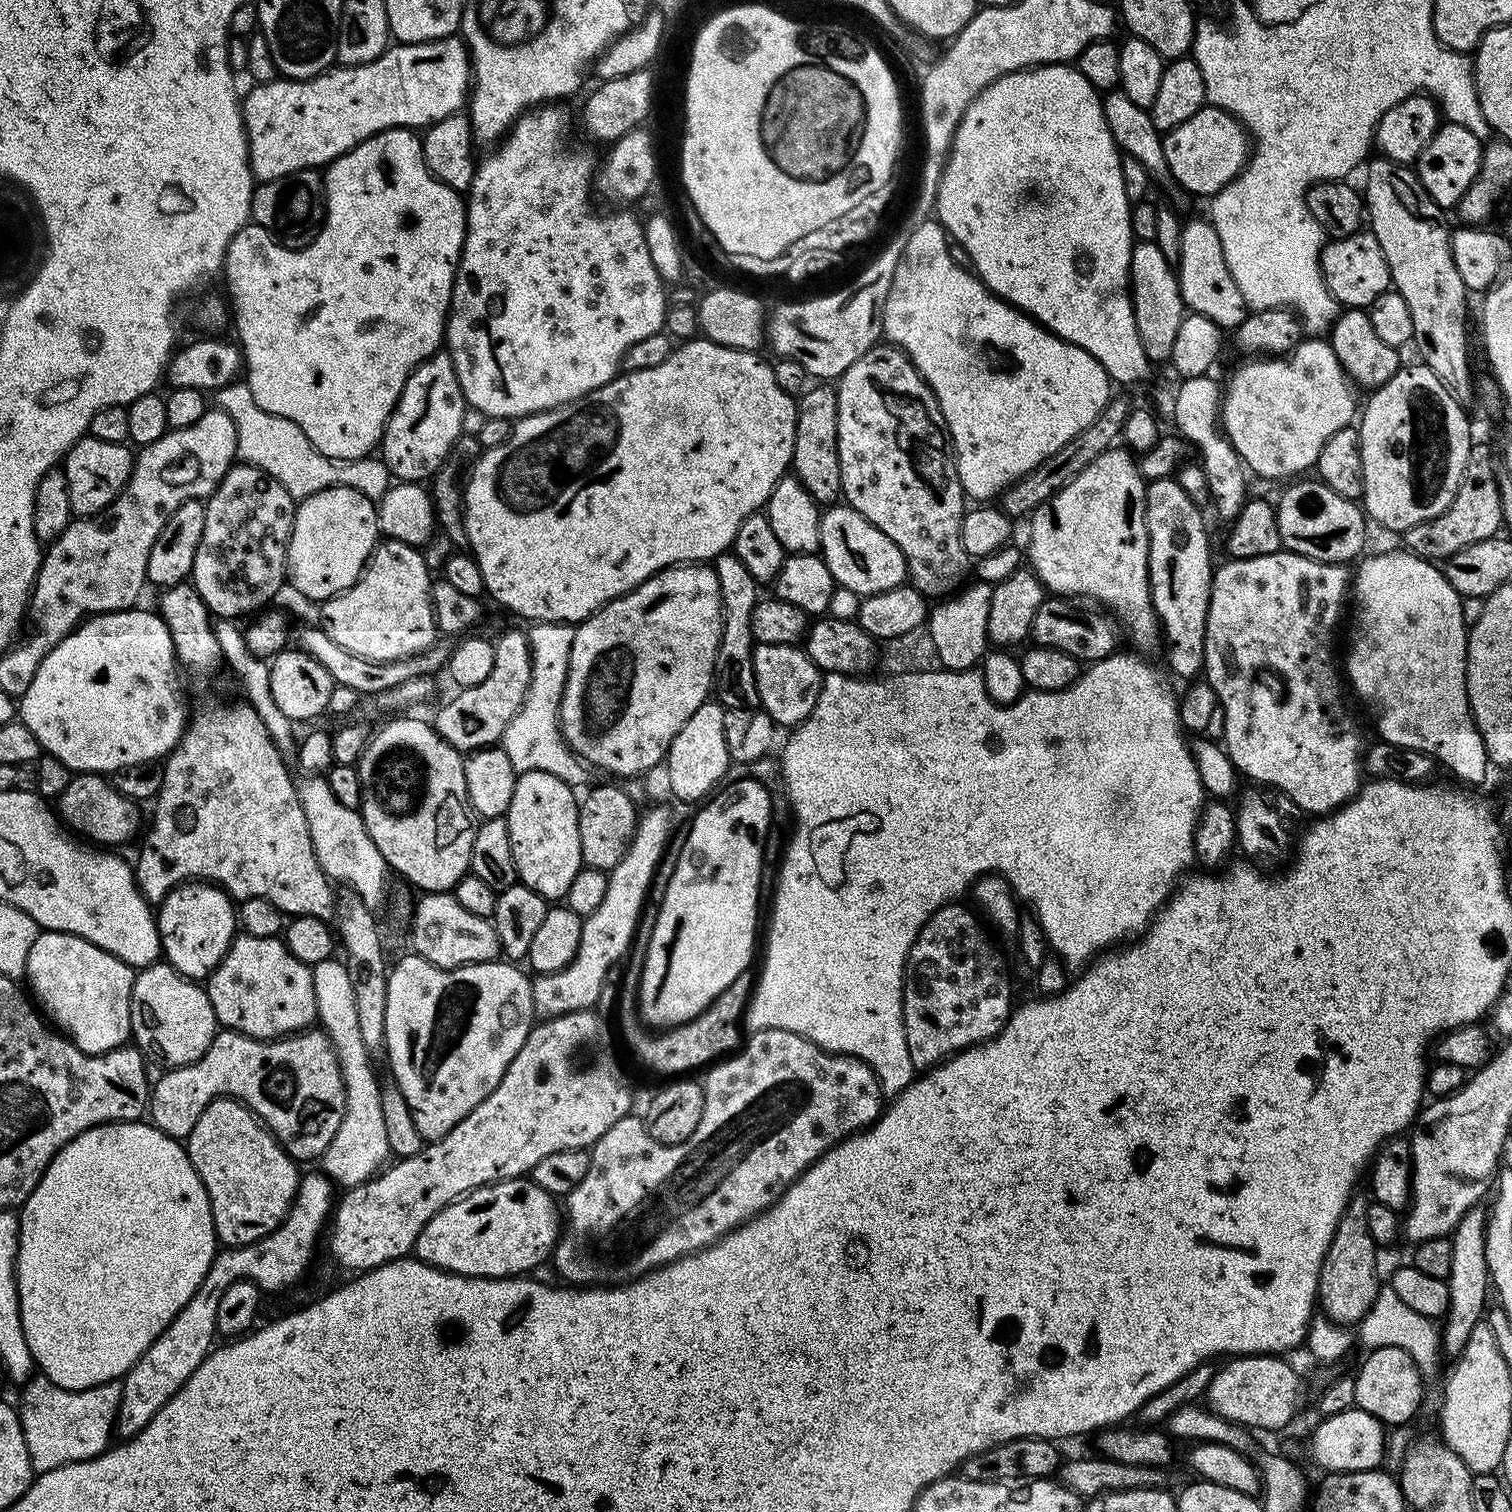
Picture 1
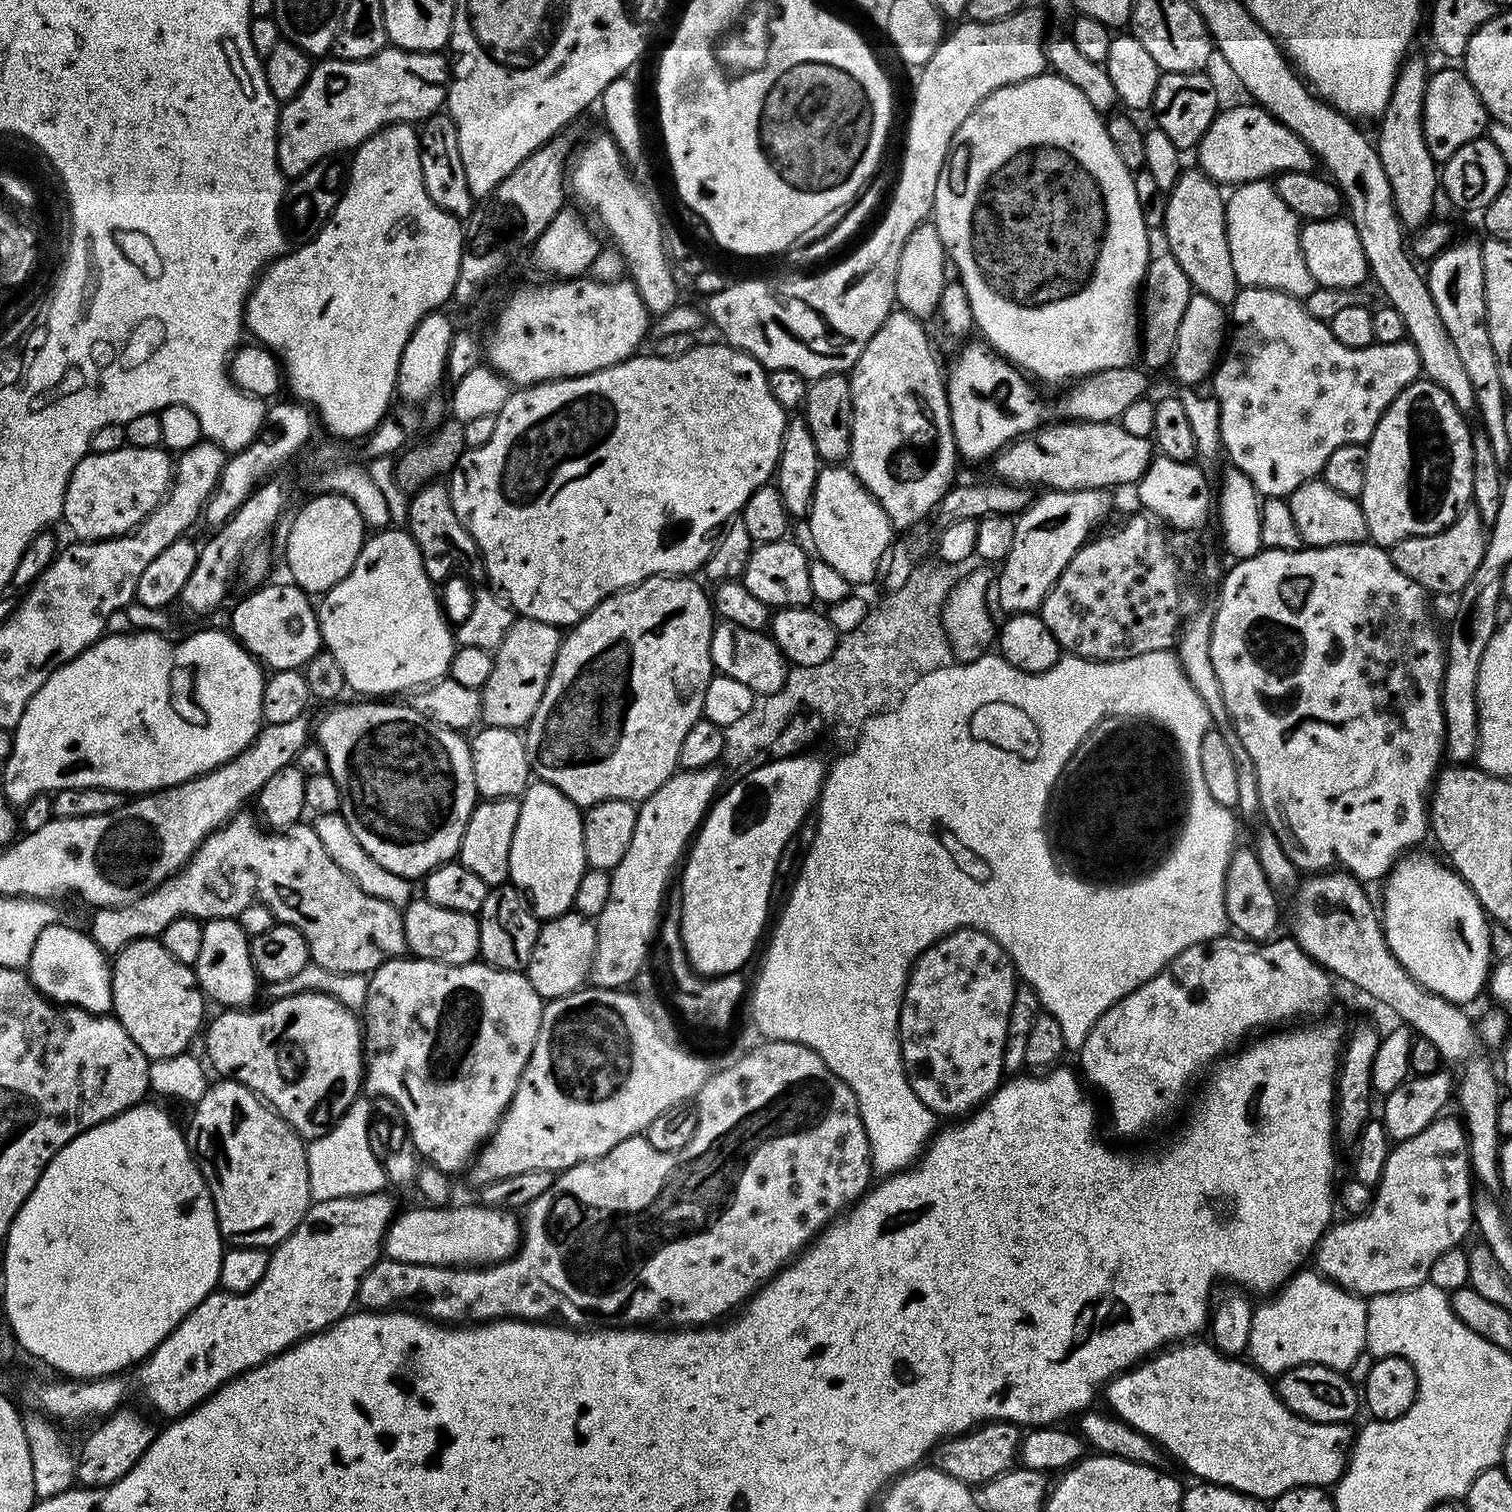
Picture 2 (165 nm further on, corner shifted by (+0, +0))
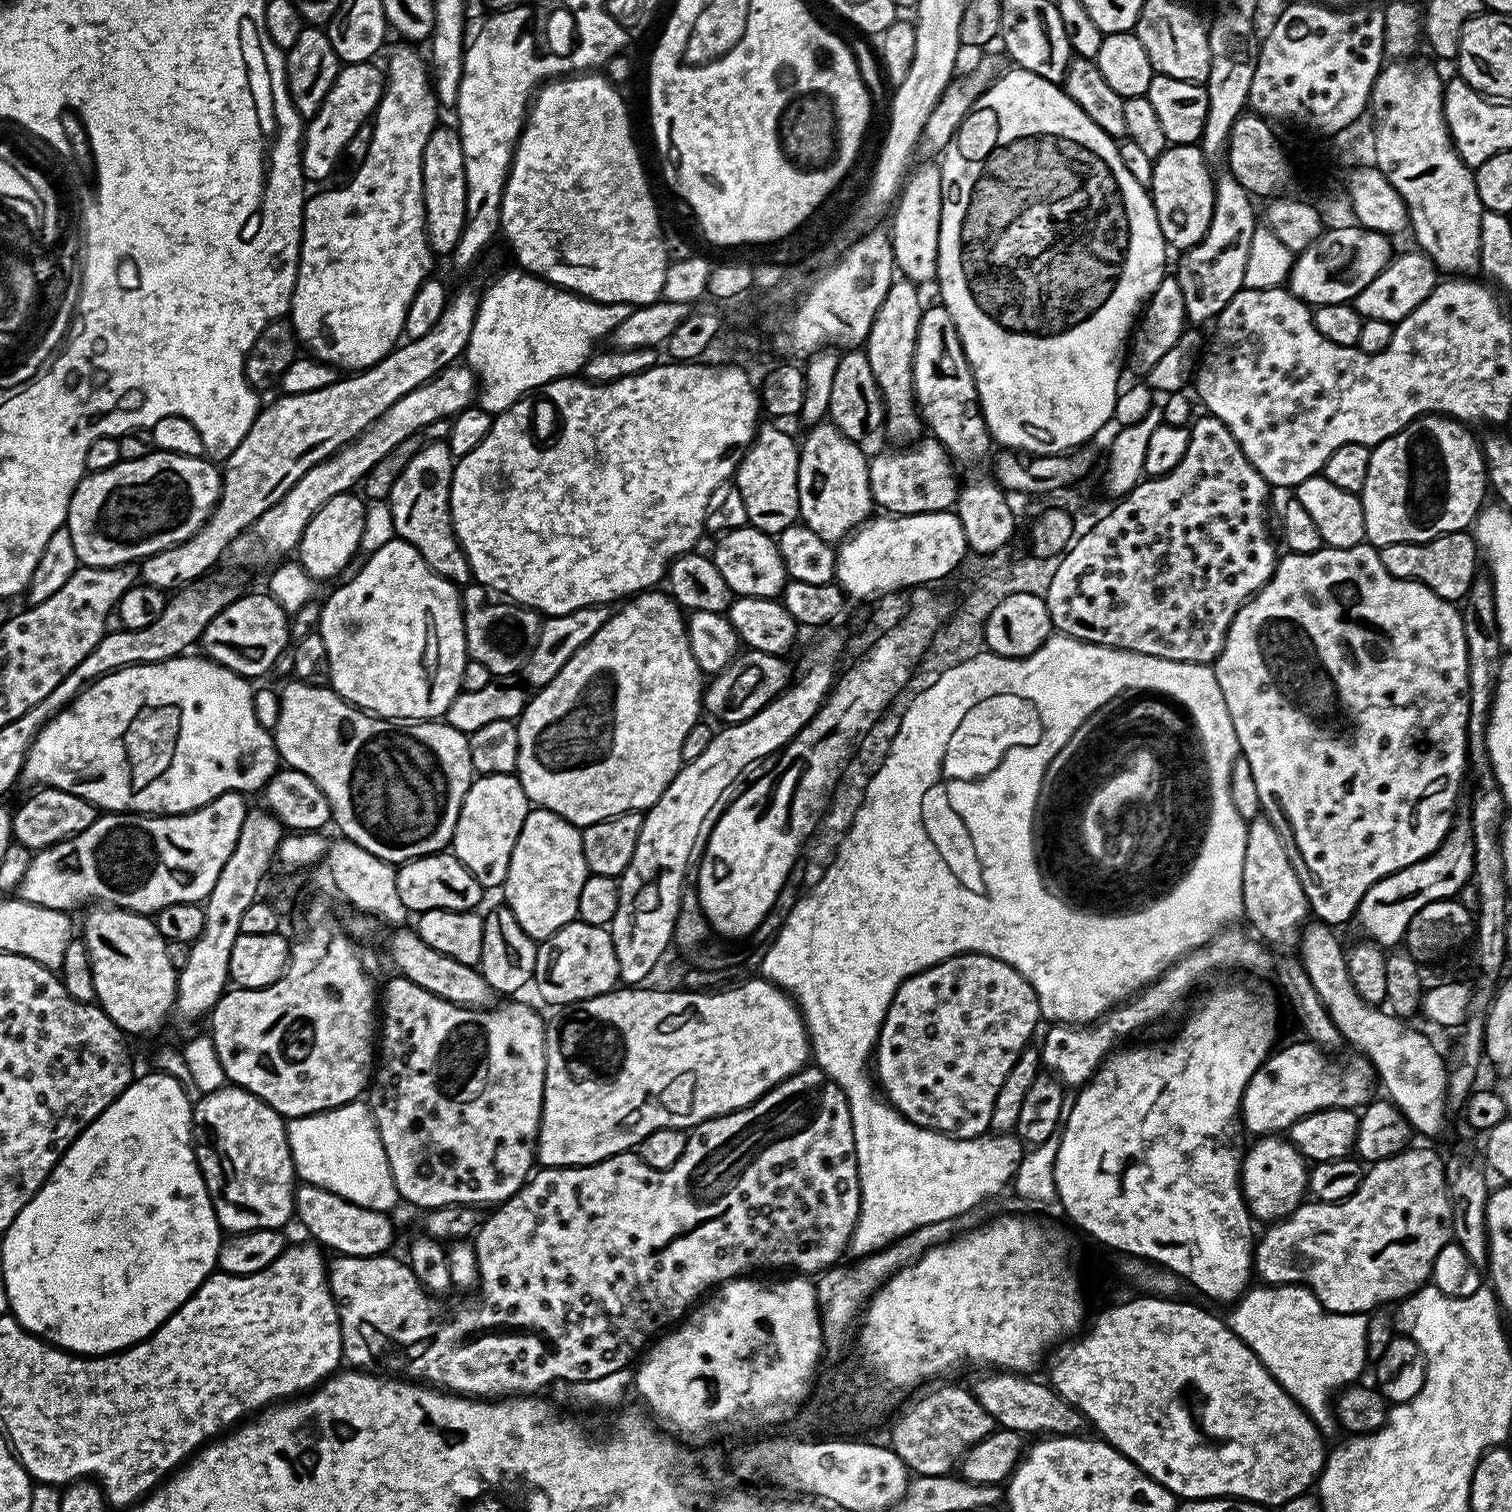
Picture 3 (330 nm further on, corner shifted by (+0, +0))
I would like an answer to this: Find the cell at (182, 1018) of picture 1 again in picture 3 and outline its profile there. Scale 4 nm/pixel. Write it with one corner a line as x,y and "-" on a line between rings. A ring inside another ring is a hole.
96,906
91,909
92,912
84,920
84,933
82,939
84,945
88,947
88,967
90,969
90,988
94,993
95,999
98,1001
104,1013
116,1023
116,1027
121,1033
128,1034
133,1032
134,1035
140,1036
143,1032
156,1032
168,1020
168,1015
173,1015
176,1007
176,977
178,969
174,966
174,962
170,962
170,954
168,953
168,941
164,935
158,930
155,919
151,915
141,914
139,912
128,912
124,908
113,908
111,906

